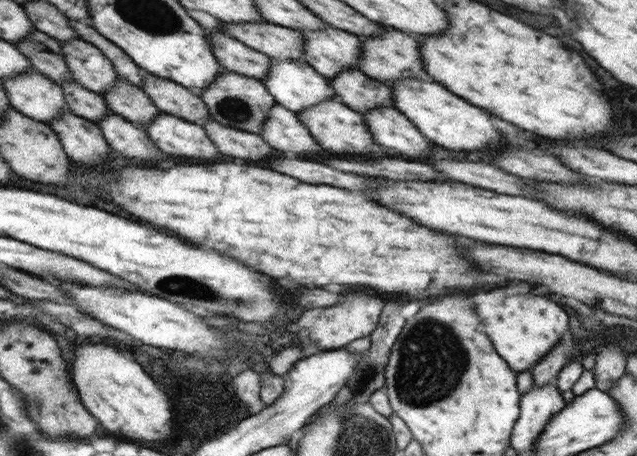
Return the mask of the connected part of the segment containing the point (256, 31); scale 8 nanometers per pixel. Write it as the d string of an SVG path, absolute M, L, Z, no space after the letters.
M221 22L225 33L270 58L302 59L302 35L273 22Z

